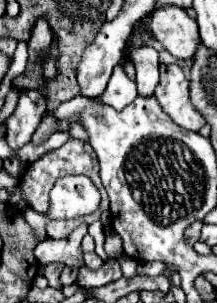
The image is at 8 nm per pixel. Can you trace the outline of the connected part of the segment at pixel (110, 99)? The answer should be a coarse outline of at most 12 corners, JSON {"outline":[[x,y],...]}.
{"outline":[[117,64],[101,100],[121,110],[137,96]]}

